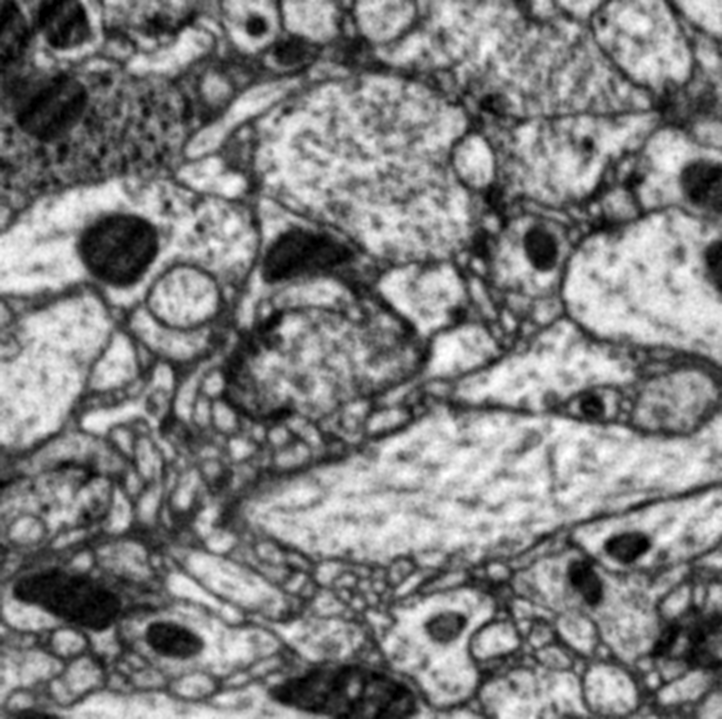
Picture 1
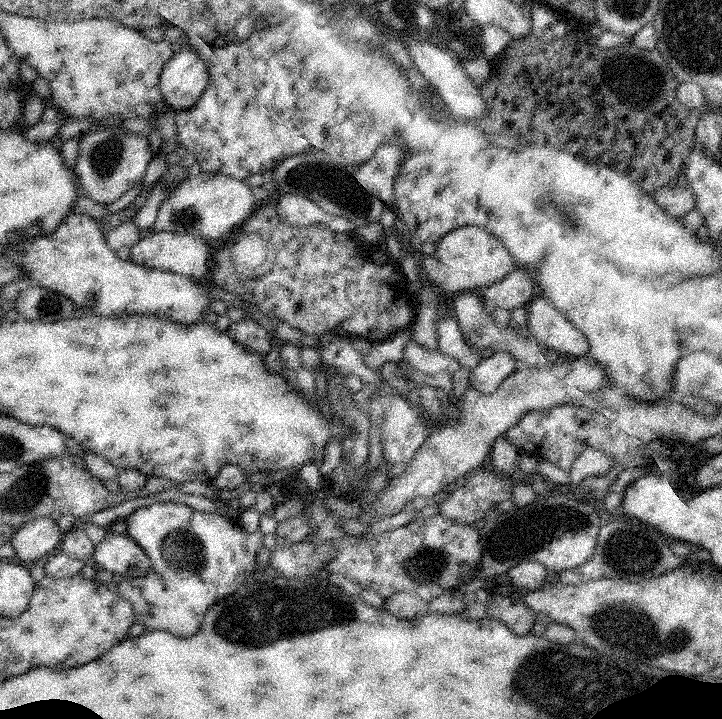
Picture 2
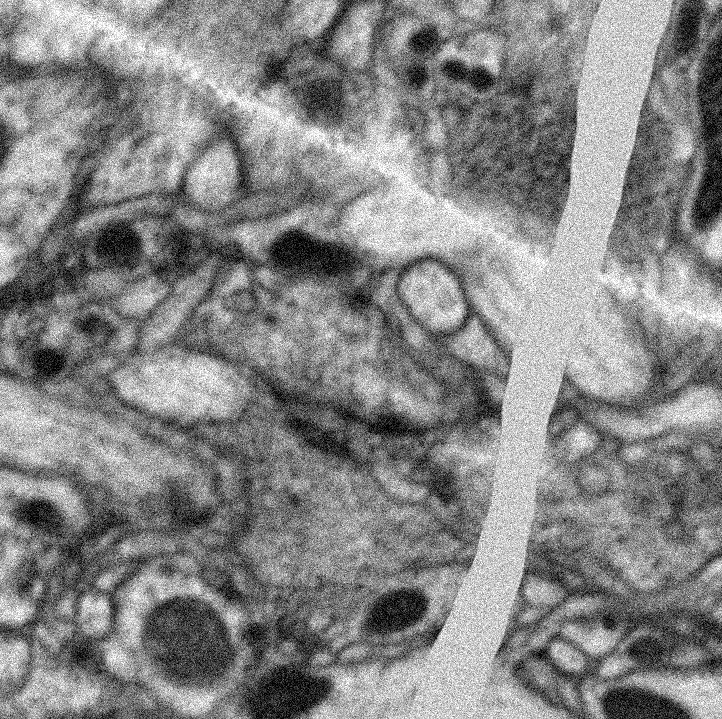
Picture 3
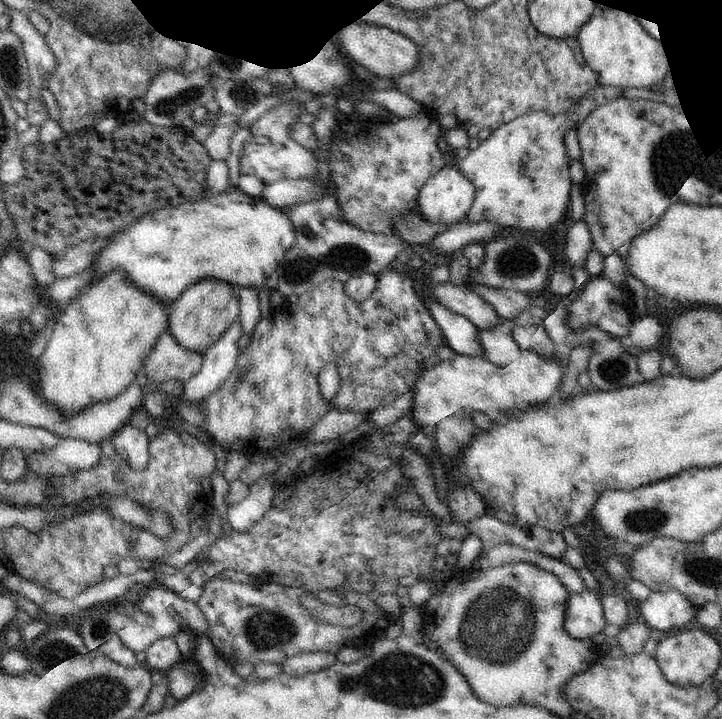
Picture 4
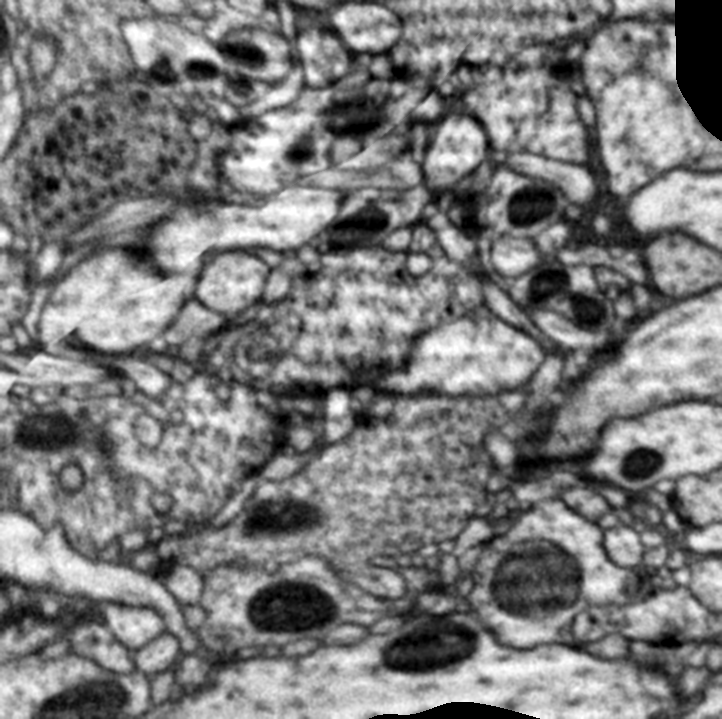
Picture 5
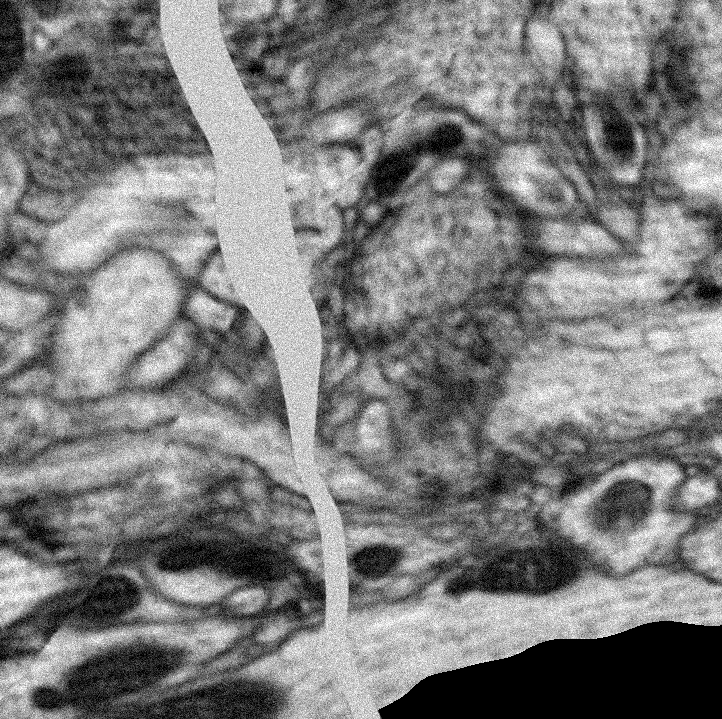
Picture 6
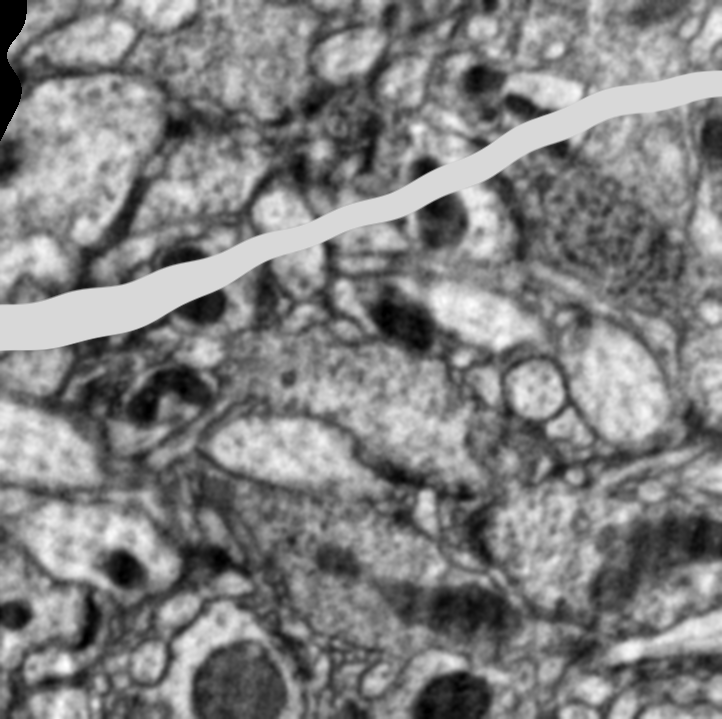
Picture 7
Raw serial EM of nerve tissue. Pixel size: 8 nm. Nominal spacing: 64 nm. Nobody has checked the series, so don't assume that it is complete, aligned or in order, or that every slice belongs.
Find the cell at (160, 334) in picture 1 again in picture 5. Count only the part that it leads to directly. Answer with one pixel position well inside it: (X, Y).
(196, 321)

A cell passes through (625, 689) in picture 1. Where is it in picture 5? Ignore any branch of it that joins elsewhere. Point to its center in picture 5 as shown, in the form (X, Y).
(720, 584)

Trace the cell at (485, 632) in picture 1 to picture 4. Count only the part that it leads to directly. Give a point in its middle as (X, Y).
(584, 614)

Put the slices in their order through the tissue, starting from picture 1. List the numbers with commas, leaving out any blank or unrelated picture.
1, 2, 6, 4, 3, 5, 7

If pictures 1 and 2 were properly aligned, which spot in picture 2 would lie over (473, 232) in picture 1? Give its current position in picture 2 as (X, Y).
(180, 137)

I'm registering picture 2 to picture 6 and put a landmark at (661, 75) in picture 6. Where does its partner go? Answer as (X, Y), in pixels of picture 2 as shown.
(48, 111)

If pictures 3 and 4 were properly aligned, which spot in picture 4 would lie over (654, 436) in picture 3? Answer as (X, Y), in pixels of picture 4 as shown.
(65, 436)

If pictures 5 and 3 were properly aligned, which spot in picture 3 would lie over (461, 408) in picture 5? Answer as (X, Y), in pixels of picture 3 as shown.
(230, 436)

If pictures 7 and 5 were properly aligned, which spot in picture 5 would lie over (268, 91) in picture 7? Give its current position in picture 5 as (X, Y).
(446, 60)

